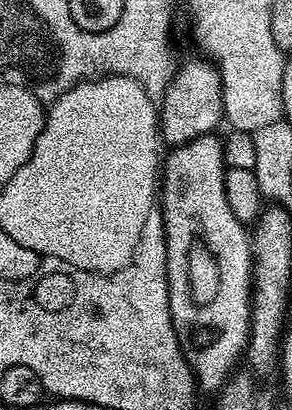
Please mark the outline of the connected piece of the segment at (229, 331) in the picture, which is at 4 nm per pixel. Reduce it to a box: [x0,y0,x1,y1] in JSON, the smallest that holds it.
[159,134,253,394]

